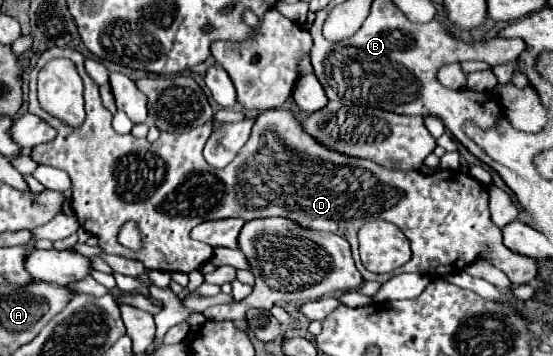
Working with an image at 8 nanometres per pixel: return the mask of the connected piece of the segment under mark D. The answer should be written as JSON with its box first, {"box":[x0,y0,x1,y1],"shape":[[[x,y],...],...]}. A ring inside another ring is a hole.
{"box":[28,47,536,287],"shape":[[[52,47],[44,55],[40,55],[36,67],[30,71],[28,111],[42,117],[44,121],[50,121],[50,125],[56,127],[58,131],[54,141],[36,145],[32,149],[32,159],[40,165],[50,165],[68,173],[72,181],[72,209],[76,213],[80,227],[92,237],[96,237],[98,247],[104,249],[106,253],[142,261],[146,269],[160,269],[168,273],[172,271],[190,273],[194,269],[200,269],[204,263],[208,263],[212,257],[212,247],[202,241],[194,241],[190,237],[190,231],[202,221],[224,219],[224,217],[240,217],[244,221],[258,219],[258,217],[288,217],[298,225],[304,225],[306,229],[328,231],[328,233],[346,237],[346,241],[352,245],[352,255],[358,269],[364,269],[358,255],[358,241],[356,241],[358,229],[370,219],[384,219],[394,223],[410,239],[410,245],[412,245],[412,259],[398,268],[398,274],[420,273],[420,275],[444,277],[456,271],[464,271],[464,267],[468,267],[472,261],[486,257],[494,267],[498,267],[508,275],[514,287],[526,285],[536,277],[536,261],[530,257],[520,257],[520,253],[512,253],[502,243],[502,233],[490,219],[486,185],[482,185],[480,181],[472,179],[466,173],[450,171],[450,169],[448,171],[438,169],[430,175],[424,175],[420,171],[400,173],[394,169],[384,169],[372,161],[356,161],[354,157],[340,157],[340,153],[332,153],[330,149],[316,145],[316,141],[312,141],[312,137],[308,137],[308,133],[300,129],[300,121],[294,119],[294,115],[284,109],[272,109],[272,111],[260,113],[256,117],[252,137],[248,139],[244,149],[240,149],[238,157],[228,167],[216,169],[216,167],[210,167],[202,157],[202,147],[210,137],[210,123],[204,123],[180,135],[162,131],[158,141],[154,143],[150,143],[148,139],[136,139],[134,135],[120,135],[112,129],[112,115],[102,107],[98,85],[84,71],[84,55],[74,49]],[[54,57],[72,59],[84,81],[86,119],[80,127],[66,125],[58,117],[52,117],[50,113],[46,113],[38,103],[38,97],[36,97],[38,71]],[[126,221],[134,221],[138,225],[138,231],[142,237],[142,247],[138,251],[118,243],[118,231]]]}

